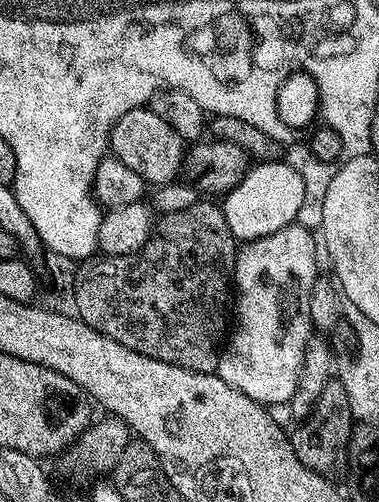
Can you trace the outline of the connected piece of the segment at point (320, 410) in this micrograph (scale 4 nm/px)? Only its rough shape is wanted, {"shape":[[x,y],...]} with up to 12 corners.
{"shape":[[339,377],[290,434],[310,472],[343,479],[354,419]]}

